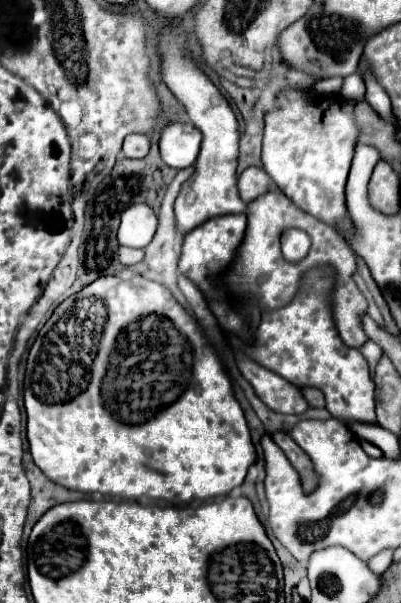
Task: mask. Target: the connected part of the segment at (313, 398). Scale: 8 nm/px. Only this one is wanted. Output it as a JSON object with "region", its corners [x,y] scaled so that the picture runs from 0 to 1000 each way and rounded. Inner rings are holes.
{"region":[[[756,643],[756,653],[761,653],[761,660],[771,663],[771,673],[786,673],[786,677],[805,677],[805,673],[810,673],[810,657],[805,657],[800,647]]]}

